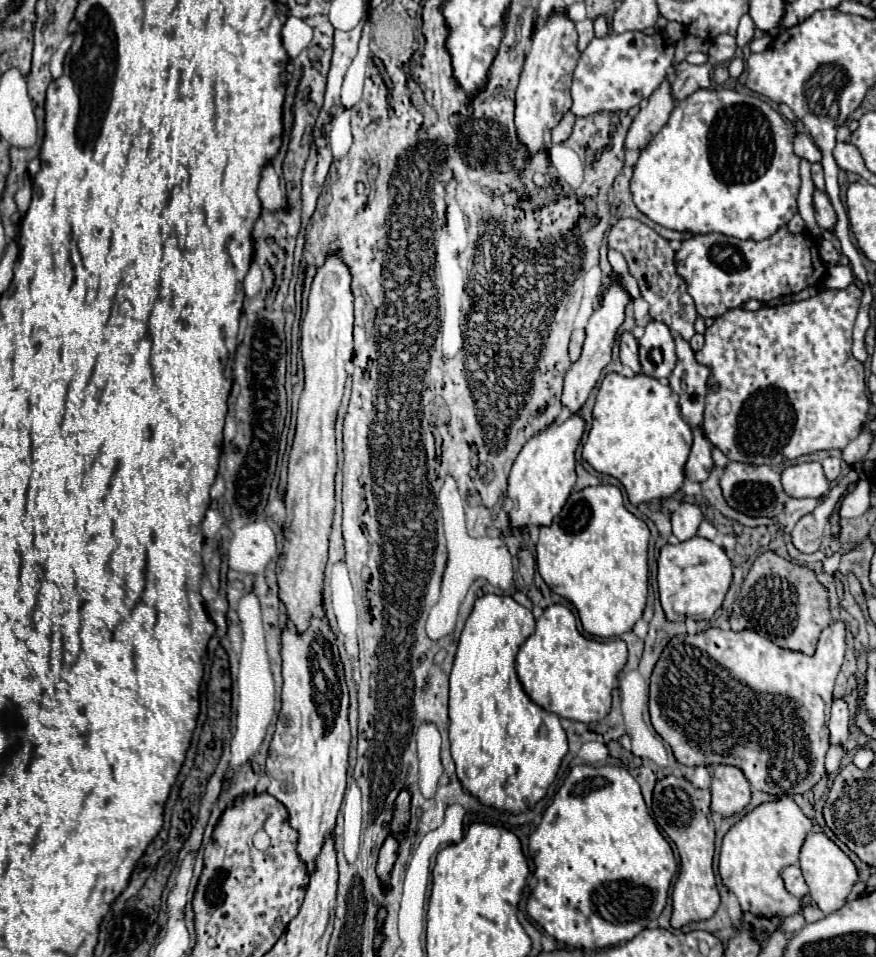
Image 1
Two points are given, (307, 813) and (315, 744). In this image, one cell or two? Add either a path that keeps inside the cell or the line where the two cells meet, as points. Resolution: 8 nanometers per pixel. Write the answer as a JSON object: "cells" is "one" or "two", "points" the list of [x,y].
{"cells":"one","points":[[309,777]]}

